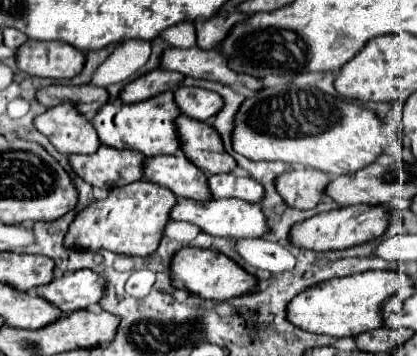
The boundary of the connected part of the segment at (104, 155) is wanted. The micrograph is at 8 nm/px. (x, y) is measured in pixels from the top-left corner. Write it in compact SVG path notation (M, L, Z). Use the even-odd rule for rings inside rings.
M103 144L95 154L69 156L69 164L77 176L81 176L91 186L109 188L109 190L141 180L143 160L145 156L139 156L139 152L117 150Z

